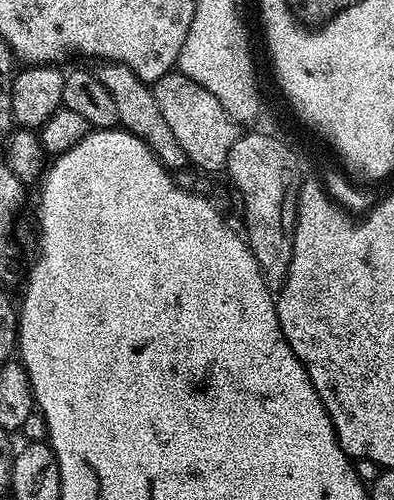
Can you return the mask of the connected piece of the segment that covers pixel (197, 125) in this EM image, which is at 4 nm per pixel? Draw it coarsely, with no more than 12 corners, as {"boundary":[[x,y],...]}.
{"boundary":[[181,74],[153,85],[195,169],[225,169],[239,125]]}

